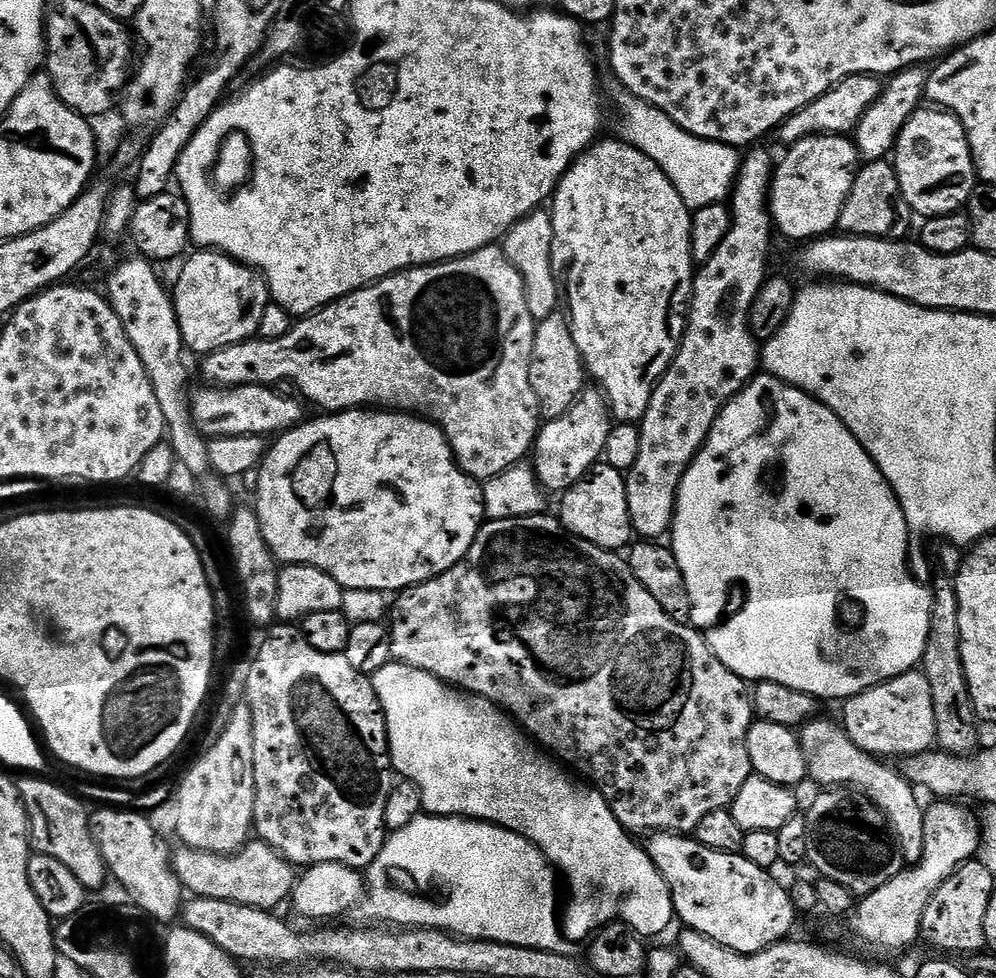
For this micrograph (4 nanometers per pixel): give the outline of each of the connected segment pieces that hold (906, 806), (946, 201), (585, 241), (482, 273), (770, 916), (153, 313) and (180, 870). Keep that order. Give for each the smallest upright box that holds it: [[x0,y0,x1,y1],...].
[[798,718,926,866],[894,106,978,218],[550,139,694,424],[202,246,542,482],[646,832,798,954],[106,254,234,520],[172,840,295,911]]

